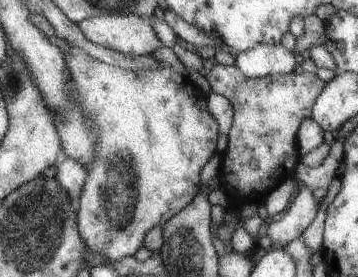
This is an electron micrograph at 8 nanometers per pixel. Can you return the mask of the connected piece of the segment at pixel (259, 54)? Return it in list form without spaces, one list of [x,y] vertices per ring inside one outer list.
[[[280,43],[259,44],[239,52],[234,65],[250,78],[262,78],[271,74],[290,74],[297,66],[295,56]]]

